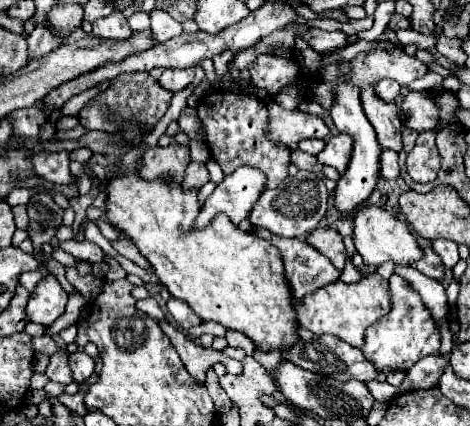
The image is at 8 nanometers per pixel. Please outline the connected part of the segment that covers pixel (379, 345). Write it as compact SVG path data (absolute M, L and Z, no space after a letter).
M393 274L389 278L389 290L391 290L393 310L389 316L369 326L369 330L365 332L365 346L361 350L365 358L369 358L377 366L377 370L389 366L391 370L407 372L423 356L439 352L439 334L433 318L429 316L429 310L425 310L425 304L421 302L421 296L409 286L409 282Z

